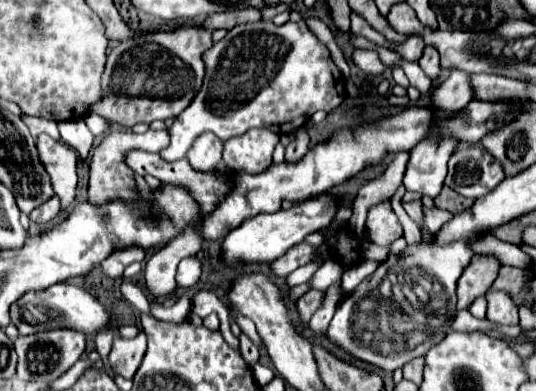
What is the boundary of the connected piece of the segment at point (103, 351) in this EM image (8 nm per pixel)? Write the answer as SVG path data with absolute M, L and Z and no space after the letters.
M112 328L100 331L95 338L96 350L101 356L106 371L107 368L111 368L109 366L108 355L112 348L113 338L114 338L114 332Z

